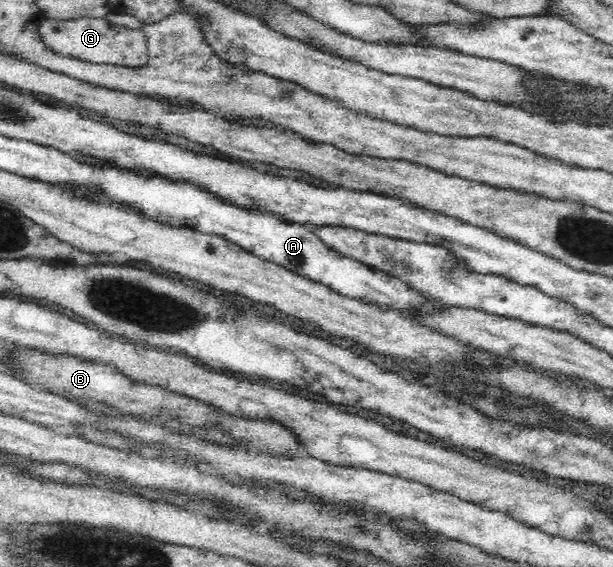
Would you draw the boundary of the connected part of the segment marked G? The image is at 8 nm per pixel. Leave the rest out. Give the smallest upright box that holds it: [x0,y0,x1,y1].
[38,17,148,67]

